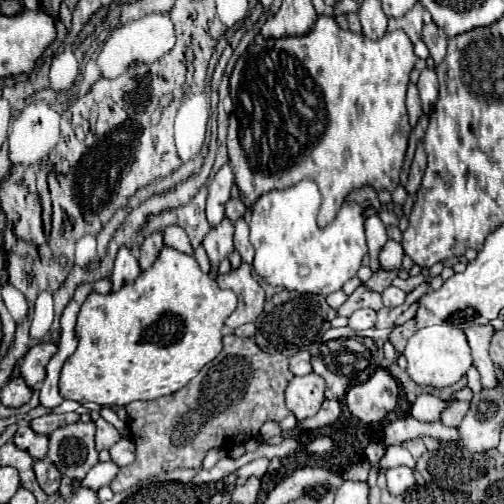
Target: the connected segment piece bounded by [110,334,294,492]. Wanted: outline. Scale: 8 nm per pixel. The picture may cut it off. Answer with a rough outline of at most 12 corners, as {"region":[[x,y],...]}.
{"region":[[254,338],[182,390],[126,406],[122,492],[290,414],[288,358]]}

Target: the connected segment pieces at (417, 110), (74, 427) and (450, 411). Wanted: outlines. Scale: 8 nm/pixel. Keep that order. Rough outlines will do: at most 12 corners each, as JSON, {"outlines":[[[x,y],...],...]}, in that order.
{"outlines":[[[416,84],[408,86],[408,114],[416,124],[422,116],[422,102]],[[94,422],[50,434],[48,458],[82,480],[98,464]],[[450,400],[442,410],[444,426],[458,426],[468,412],[468,402]]]}

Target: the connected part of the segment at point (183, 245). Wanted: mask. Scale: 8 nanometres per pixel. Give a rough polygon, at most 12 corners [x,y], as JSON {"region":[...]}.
{"region":[[178,226],[164,230],[164,244],[192,254],[186,232]]}

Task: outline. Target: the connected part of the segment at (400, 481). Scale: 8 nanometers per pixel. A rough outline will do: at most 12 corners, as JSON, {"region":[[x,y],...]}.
{"region":[[408,466],[386,470],[388,492],[404,494],[416,484]]}

